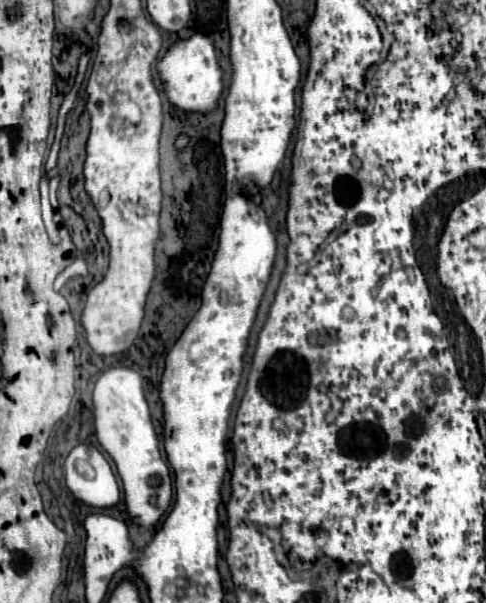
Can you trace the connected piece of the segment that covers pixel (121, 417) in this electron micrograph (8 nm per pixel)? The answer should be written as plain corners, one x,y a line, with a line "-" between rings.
130,368
106,370
94,386
94,426
100,446
114,460
122,478
126,512
142,528
154,526
172,500
172,484
166,462
158,450
158,438
150,422
150,412
140,388
140,376

